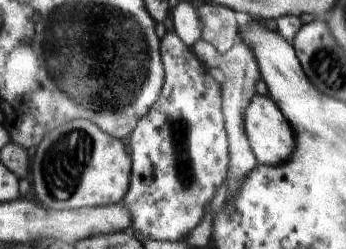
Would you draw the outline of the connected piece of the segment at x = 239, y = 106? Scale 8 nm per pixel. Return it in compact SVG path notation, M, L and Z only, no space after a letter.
M239 38L235 40L233 48L229 52L225 52L225 54L217 52L205 40L197 40L191 48L193 48L193 54L201 62L219 68L223 72L223 76L225 76L225 84L221 86L221 114L225 116L225 132L229 132L229 160L231 160L229 180L225 180L225 186L227 186L225 202L231 202L237 196L237 192L241 190L241 184L245 182L245 176L249 176L249 172L253 172L253 168L257 168L257 158L253 156L253 150L249 146L249 138L247 138L247 132L245 132L245 110L247 110L251 98L257 94L253 86L255 86L255 80L261 78L259 64L255 60L253 50Z

